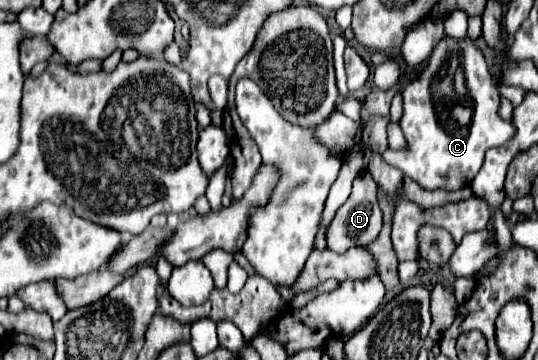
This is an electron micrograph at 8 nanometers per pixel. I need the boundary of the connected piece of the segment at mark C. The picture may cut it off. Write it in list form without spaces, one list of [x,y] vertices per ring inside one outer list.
[[[443,38],[433,48],[427,60],[427,70],[423,70],[423,78],[419,78],[419,82],[411,82],[411,86],[403,90],[403,118],[399,124],[407,138],[407,152],[385,152],[383,158],[391,166],[399,168],[405,176],[411,176],[425,190],[459,190],[469,186],[481,168],[481,160],[487,148],[501,146],[507,142],[507,138],[511,138],[511,134],[515,134],[511,122],[503,120],[497,114],[497,108],[499,92],[481,50],[467,40]]]

